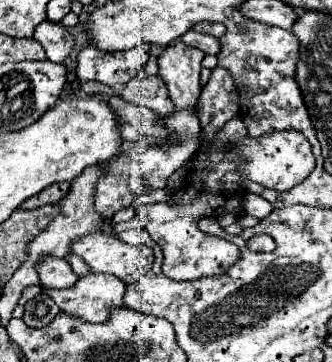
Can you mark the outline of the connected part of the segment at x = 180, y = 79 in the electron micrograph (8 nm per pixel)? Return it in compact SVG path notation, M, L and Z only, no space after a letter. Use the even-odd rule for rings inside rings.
M179 40L159 56L159 76L167 84L175 112L199 110L201 96L199 72L203 58L205 58L203 50L185 46Z

